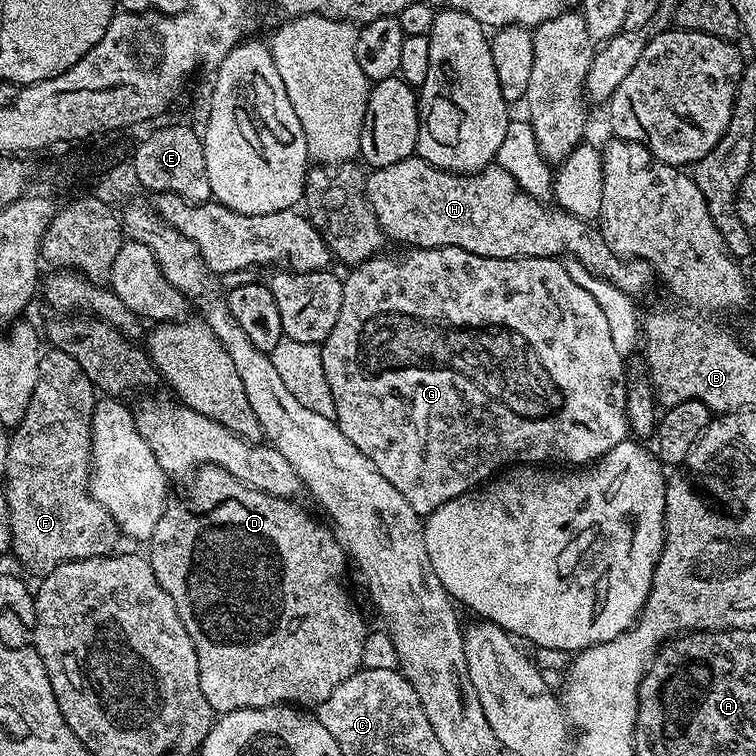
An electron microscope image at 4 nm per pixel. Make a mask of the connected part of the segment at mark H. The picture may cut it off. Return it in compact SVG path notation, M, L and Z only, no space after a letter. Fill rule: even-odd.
M413 154L402 162L372 168L364 182L364 194L368 198L368 205L378 218L385 237L389 241L397 240L398 243L404 244L400 246L461 248L482 258L564 258L569 252L574 259L580 260L582 267L589 268L606 283L613 284L618 290L617 293L633 298L640 298L651 286L652 276L654 280L654 269L648 261L620 256L606 242L603 231L595 223L577 215L575 211L564 211L559 206L552 206L552 209L543 208L545 205L541 201L521 190L518 182L514 182L514 178L510 178L510 174L498 166L489 166L475 174L461 174L435 168L430 162Z

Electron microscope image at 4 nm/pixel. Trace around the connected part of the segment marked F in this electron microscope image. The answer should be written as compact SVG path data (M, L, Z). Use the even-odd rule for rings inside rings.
M48 350L41 355L34 398L30 398L30 406L26 406L26 418L22 418L22 422L7 437L8 450L3 457L5 480L2 494L10 510L11 555L17 556L21 566L32 572L47 574L67 560L107 556L117 551L116 543L122 540L120 527L92 497L92 491L88 488L92 458L92 415L97 399L97 389L93 388L82 366L78 366L70 354Z

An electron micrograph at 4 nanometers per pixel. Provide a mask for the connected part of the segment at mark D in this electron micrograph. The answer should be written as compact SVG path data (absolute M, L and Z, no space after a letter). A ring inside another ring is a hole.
M205 466L191 477L192 493L188 500L169 503L165 507L162 518L158 518L158 526L154 526L154 534L146 544L146 555L154 570L154 578L174 598L174 606L178 610L178 618L182 618L182 626L186 626L186 634L194 642L194 650L198 654L198 678L202 686L202 694L206 694L206 702L210 702L213 713L223 714L247 708L275 708L277 706L315 706L321 704L346 678L350 678L362 667L362 646L366 642L370 628L364 625L364 616L358 609L352 608L344 588L340 585L340 575L344 572L346 552L331 527L319 524L304 508L296 505L297 501L282 496L271 496L257 488L244 484L234 474L221 468Z

